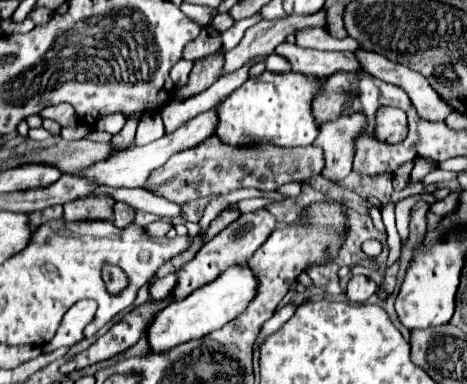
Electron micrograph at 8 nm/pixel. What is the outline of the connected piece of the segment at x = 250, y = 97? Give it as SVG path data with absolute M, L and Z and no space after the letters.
M268 73L250 77L242 87L232 91L218 105L218 127L214 135L226 145L246 147L258 143L274 143L280 147L306 147L312 145L318 127L314 123L310 105L318 91L318 77L302 73Z

